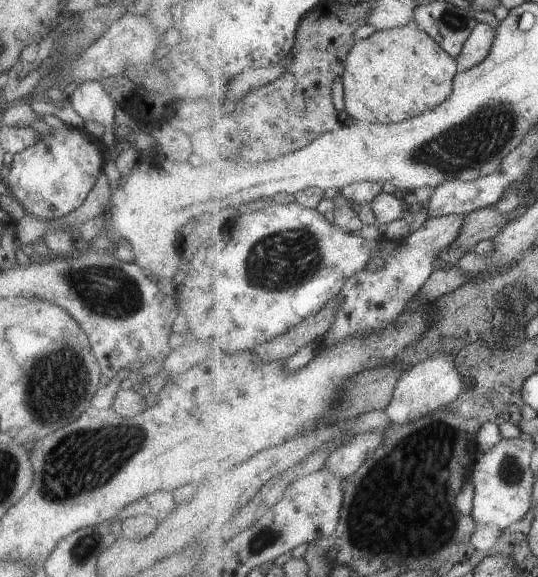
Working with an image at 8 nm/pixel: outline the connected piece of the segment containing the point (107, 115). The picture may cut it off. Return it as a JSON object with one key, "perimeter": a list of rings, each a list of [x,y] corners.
{"perimeter":[[[100,81],[76,84],[68,103],[82,120],[96,122],[102,126],[114,126],[116,103],[102,88]]]}

